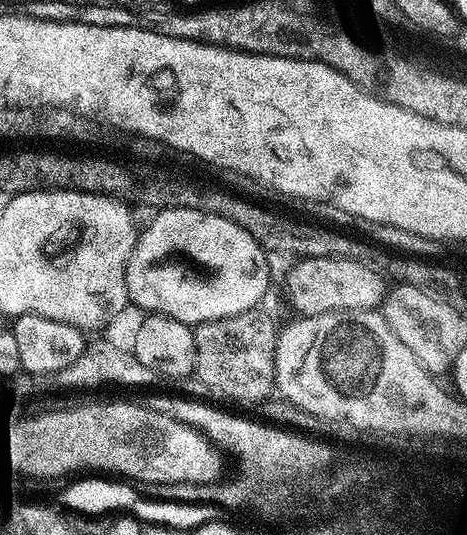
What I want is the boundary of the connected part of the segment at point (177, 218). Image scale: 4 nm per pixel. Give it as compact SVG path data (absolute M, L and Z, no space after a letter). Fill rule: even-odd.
M162 208L162 213L157 213L149 221L149 226L142 228L137 234L137 242L133 248L133 254L127 265L127 291L129 292L129 300L135 306L145 309L146 314L162 313L164 317L175 319L179 323L187 326L201 325L205 321L214 321L215 319L223 319L231 315L239 315L248 309L256 309L262 304L261 300L265 297L265 292L269 289L269 261L264 249L259 243L255 243L255 239L251 235L247 235L247 231L243 231L243 227L235 227L235 223L231 223L231 219L223 219L219 215L211 215L203 211L191 211L190 209L171 209Z

